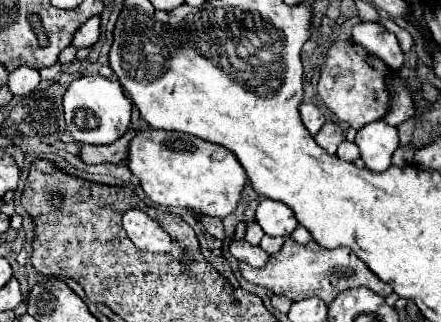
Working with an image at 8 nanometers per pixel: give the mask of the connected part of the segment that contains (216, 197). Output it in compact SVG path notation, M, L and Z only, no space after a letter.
M140 131L130 143L128 167L140 179L146 197L154 203L188 211L192 209L198 215L218 219L224 219L238 207L242 189L248 183L246 171L242 171L242 165L228 149L174 131Z

